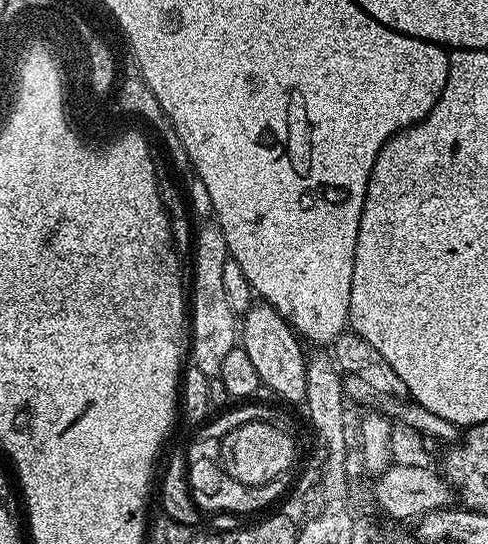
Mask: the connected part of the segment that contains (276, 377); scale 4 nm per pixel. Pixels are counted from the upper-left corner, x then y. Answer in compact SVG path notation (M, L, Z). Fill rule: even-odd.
M258 304L247 314L247 319L241 322L241 345L249 352L249 360L253 360L253 368L257 368L257 376L264 387L267 386L279 398L287 402L302 403L305 399L305 368L307 359L305 349L295 339L290 330L288 319L278 314L272 306Z

